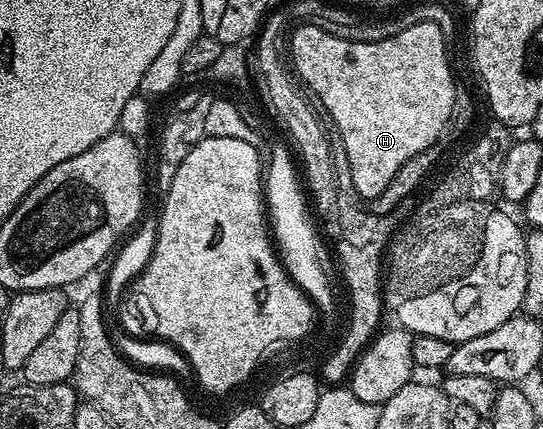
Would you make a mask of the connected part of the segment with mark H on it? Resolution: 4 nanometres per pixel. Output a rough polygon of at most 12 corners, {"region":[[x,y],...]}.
{"region":[[438,25],[292,33],[291,66],[361,200],[429,150],[458,97]]}

